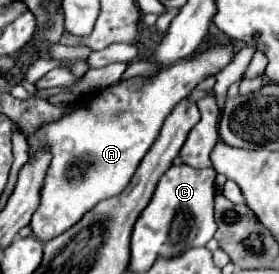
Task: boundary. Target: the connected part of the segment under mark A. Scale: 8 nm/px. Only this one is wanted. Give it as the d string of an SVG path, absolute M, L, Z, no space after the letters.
M215 44L197 56L185 58L161 70L151 80L137 76L119 82L107 88L103 96L79 102L73 106L69 116L63 116L59 122L47 124L29 136L31 152L41 144L47 144L53 152L47 178L41 188L41 204L31 218L33 236L41 242L49 242L77 224L81 216L93 210L101 200L121 192L135 174L139 160L157 140L173 106L187 98L201 80L219 74L235 58L235 54L233 44Z

